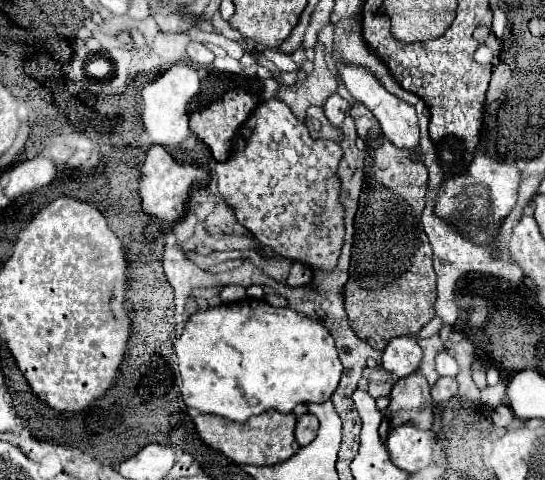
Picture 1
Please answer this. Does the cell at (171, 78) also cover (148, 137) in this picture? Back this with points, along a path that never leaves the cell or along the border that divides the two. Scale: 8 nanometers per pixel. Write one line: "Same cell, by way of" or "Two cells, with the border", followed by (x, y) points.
Same cell, by way of (165, 108)

